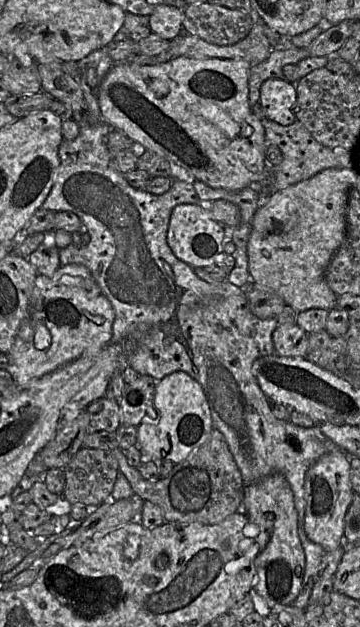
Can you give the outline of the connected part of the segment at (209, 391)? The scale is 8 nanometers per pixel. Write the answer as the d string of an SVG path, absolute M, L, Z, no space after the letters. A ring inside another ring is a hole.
M107 46L91 52L77 63L78 84L83 92L87 115L80 119L78 136L73 140L63 139L59 146L60 164L52 189L42 208L75 213L88 230L90 242L81 246L71 243L60 249L60 264L86 266L102 293L110 301L115 311L112 342L132 343L132 346L127 348L129 352L125 352L126 365L131 366L139 375L149 375L157 381L170 373L184 371L201 385L209 404L214 428L224 435L245 486L258 483L276 473L286 478L294 494L298 512L298 533L306 556L303 587L292 606L306 610L313 587L319 580L322 558L326 554L325 549L312 542L304 530L306 474L321 456L343 450L315 425L311 428L301 428L290 420L277 419L271 411L271 401L261 390L253 374L253 364L258 358L275 353L272 336L278 326L276 318L260 319L251 312L243 289L250 281L247 246L253 217L262 204L262 192L258 190L260 184L239 191L230 191L213 188L200 180L190 183L174 179L169 190L162 194L152 194L144 189L132 187L123 174L113 168L111 155L106 146L106 135L110 127L100 120L98 89L102 79L114 64ZM218 199L230 201L240 210L239 223L229 229L230 238L235 244L235 251L232 254L235 257L235 265L228 273L227 280L207 282L199 278L189 264L176 257L168 245L167 232L172 211L177 205L201 204L202 201Z

